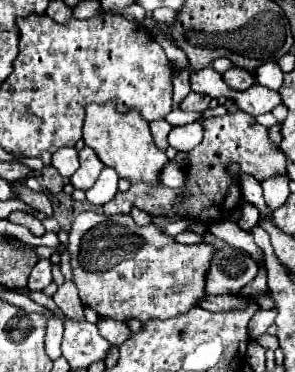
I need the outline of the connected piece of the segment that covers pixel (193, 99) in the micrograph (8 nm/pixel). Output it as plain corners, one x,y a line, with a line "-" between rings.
191,92
191,94
181,102
181,110
183,110
183,112
203,112
203,110
209,108
209,102
211,102
209,96

